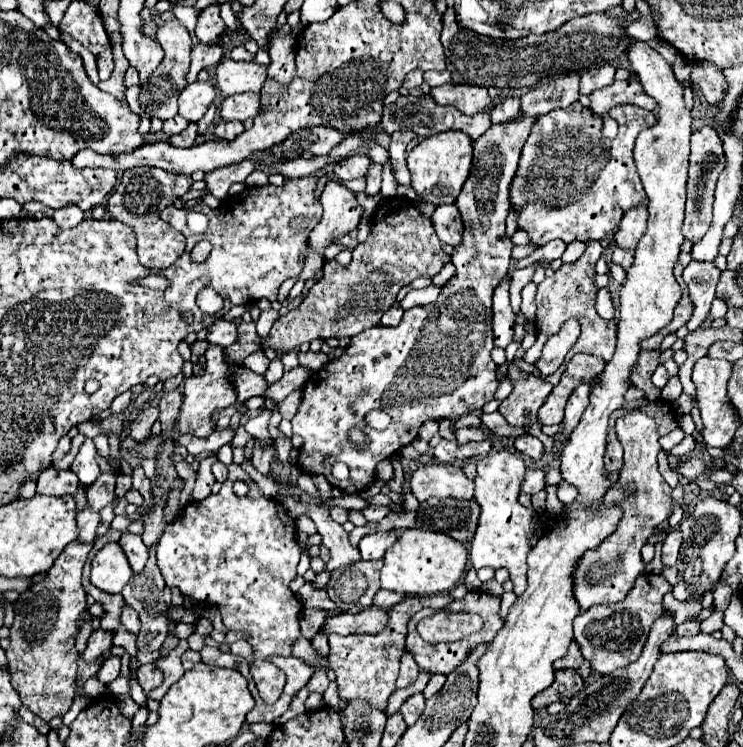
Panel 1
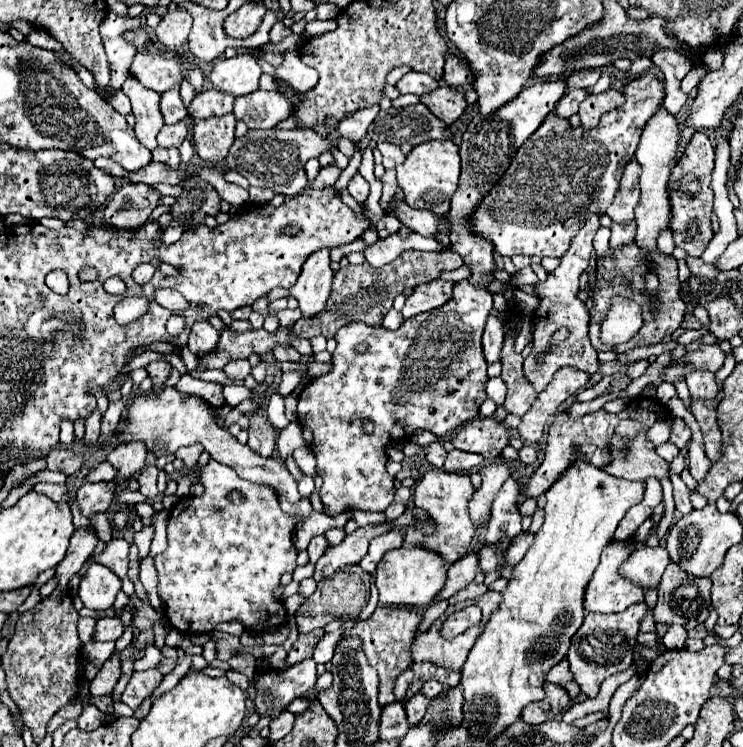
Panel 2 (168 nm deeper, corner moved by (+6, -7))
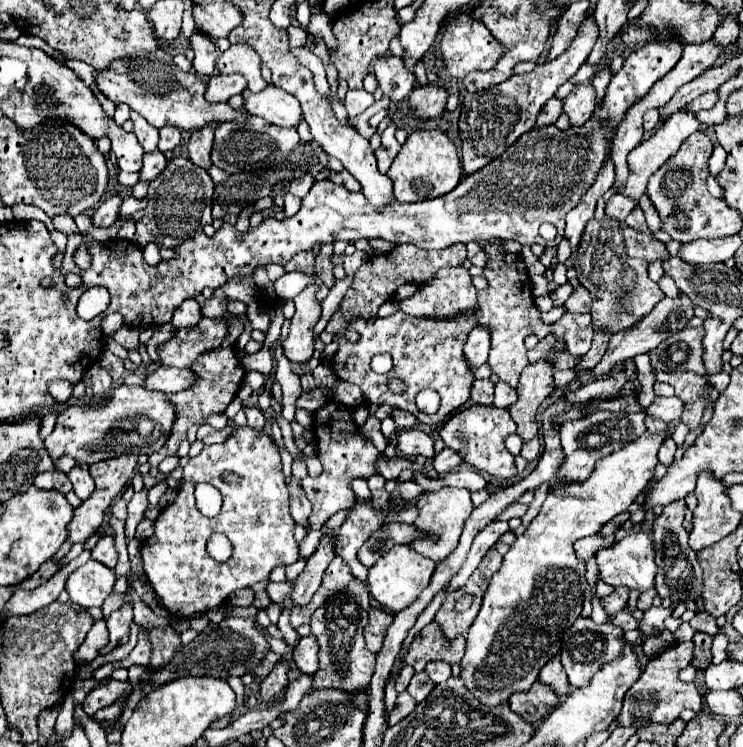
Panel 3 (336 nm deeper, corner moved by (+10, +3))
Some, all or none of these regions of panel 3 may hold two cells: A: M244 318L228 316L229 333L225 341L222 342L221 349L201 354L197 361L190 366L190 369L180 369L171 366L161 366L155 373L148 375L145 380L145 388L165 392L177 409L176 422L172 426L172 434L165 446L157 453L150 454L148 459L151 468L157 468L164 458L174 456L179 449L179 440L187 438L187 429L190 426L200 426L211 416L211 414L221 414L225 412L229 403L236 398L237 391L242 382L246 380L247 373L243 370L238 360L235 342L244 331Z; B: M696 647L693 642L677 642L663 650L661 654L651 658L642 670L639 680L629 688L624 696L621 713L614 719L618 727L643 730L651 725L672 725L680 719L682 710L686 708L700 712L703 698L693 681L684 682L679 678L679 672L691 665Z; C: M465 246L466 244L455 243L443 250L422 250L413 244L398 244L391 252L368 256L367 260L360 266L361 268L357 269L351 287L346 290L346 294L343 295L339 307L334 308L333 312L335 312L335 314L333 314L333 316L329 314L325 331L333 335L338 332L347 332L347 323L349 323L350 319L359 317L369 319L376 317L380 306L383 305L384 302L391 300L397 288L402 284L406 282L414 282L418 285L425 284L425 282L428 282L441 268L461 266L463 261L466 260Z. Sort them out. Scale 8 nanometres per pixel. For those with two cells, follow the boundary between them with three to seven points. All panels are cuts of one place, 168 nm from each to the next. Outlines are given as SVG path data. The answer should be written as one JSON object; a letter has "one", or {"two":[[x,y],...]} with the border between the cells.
{"A":{"two":[[189,369],[197,375],[196,382],[187,389],[173,392],[169,395]]},"B":"one","C":"one"}

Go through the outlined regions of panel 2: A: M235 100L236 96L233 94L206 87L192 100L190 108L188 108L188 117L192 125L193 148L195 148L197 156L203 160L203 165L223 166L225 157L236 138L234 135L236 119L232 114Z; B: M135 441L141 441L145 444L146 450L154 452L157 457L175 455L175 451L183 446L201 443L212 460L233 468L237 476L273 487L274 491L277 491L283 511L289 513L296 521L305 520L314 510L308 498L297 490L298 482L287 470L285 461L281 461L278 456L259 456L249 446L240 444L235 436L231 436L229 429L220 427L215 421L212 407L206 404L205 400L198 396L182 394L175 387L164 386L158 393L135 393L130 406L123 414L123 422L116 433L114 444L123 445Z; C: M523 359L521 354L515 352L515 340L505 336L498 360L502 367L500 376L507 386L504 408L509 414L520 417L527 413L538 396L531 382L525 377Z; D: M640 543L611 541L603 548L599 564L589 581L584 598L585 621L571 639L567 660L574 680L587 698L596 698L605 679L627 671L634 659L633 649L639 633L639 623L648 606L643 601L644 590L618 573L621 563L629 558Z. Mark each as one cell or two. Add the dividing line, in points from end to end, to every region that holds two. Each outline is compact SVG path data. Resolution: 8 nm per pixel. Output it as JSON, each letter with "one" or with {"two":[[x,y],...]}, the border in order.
{"A":{"two":[[231,113],[203,118],[196,116],[190,120]]},"B":"one","C":"one","D":{"two":[[642,601],[632,603],[619,612],[586,613]]}}

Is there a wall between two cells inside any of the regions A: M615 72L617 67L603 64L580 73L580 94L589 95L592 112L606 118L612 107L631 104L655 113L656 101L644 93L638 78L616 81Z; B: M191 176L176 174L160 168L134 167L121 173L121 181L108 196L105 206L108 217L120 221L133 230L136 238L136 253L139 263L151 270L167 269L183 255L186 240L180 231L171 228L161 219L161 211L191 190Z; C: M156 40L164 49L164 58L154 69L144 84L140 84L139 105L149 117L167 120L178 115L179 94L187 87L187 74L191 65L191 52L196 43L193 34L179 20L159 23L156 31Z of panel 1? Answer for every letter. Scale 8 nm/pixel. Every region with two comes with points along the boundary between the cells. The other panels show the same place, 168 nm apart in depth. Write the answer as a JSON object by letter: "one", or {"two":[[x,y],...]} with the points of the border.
{"A":{"two":[[615,81],[604,87],[597,88],[588,94]]},"B":"one","C":"one"}

